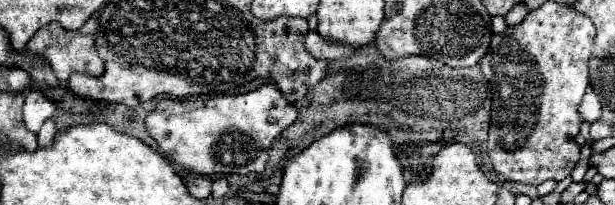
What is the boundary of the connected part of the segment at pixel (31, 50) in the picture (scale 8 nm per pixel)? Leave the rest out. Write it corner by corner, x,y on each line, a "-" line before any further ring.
94,17
88,19
84,23
84,27
78,31
64,31
58,23
50,23
50,25
42,27
40,31
36,31
36,35
28,41
26,53
30,57
38,57
40,61
48,63
52,67
54,75
58,77
58,81
66,81
68,75
74,71
90,75
90,77
100,77
104,73
104,63
96,55
96,47
94,47
96,29
98,29
98,19
94,19

